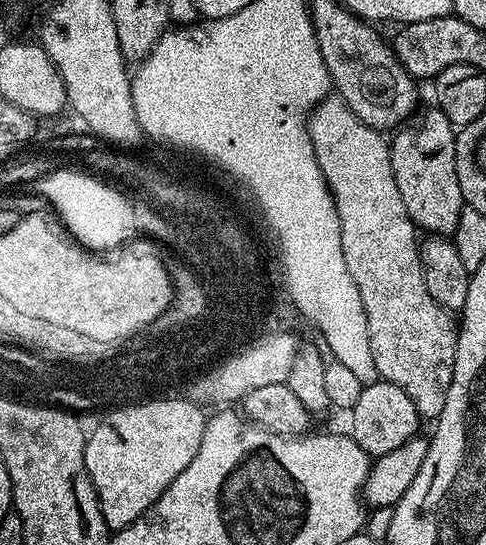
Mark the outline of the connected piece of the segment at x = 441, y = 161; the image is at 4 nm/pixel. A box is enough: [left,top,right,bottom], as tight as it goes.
[391,110,465,236]

